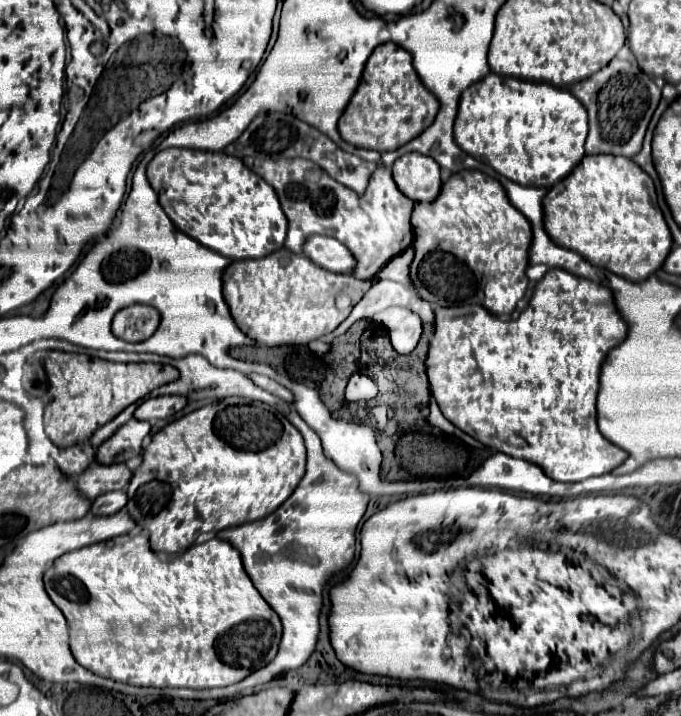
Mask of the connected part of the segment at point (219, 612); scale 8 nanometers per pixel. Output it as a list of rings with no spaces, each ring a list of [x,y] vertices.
[[[136,526],[122,536],[106,542],[98,542],[94,546],[86,546],[82,550],[74,550],[70,554],[64,554],[54,560],[54,564],[44,574],[44,586],[50,596],[50,600],[62,610],[62,614],[68,620],[70,628],[70,650],[80,666],[86,670],[110,678],[116,682],[132,684],[132,686],[152,686],[152,688],[194,688],[194,690],[206,690],[206,688],[220,688],[230,686],[240,680],[244,680],[248,674],[256,672],[258,668],[264,668],[270,664],[278,652],[278,644],[282,638],[282,624],[278,614],[266,604],[266,600],[260,596],[260,592],[254,588],[252,580],[244,572],[242,560],[238,550],[222,540],[208,540],[204,544],[194,544],[174,560],[158,558],[158,552],[150,544],[150,532],[142,526]]]

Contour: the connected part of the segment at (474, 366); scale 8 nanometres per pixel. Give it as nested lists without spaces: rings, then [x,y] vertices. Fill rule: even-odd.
[[[550,268],[538,282],[536,288],[532,292],[532,298],[526,306],[524,312],[520,312],[518,318],[502,318],[502,316],[494,316],[492,312],[486,312],[486,308],[482,306],[454,306],[454,308],[436,308],[436,332],[434,338],[430,342],[428,348],[428,356],[426,356],[426,376],[428,376],[428,384],[430,384],[430,392],[434,396],[434,400],[438,402],[442,414],[446,416],[446,420],[450,420],[454,426],[458,426],[462,432],[474,436],[478,442],[482,442],[488,448],[494,448],[502,454],[520,458],[520,460],[528,460],[536,466],[542,468],[542,472],[546,476],[550,476],[556,482],[580,482],[586,480],[590,476],[598,476],[598,474],[608,474],[612,472],[616,466],[620,466],[626,460],[626,452],[618,446],[614,446],[612,442],[608,442],[598,426],[596,426],[596,392],[598,392],[598,378],[600,378],[600,366],[606,358],[606,354],[618,346],[620,342],[624,342],[628,334],[628,326],[622,320],[622,316],[618,314],[616,306],[614,306],[614,298],[612,292],[592,280],[574,276],[566,270],[560,268]]]

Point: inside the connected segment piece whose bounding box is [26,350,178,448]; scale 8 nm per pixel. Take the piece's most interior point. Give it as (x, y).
(82, 394)

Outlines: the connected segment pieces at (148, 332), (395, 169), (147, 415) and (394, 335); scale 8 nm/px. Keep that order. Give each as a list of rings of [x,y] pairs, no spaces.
[[[134,304],[120,310],[112,320],[112,332],[126,342],[148,340],[160,324],[160,314],[152,306]]]
[[[420,152],[400,156],[392,166],[392,176],[402,194],[414,202],[434,200],[442,186],[440,166],[430,156],[424,156]]]
[[[158,396],[158,398],[148,398],[144,400],[136,412],[134,418],[136,420],[162,420],[168,418],[176,412],[180,412],[186,406],[186,398],[184,396]]]
[[[388,308],[374,316],[374,322],[386,326],[390,342],[398,354],[410,354],[422,334],[420,316],[406,308]]]

